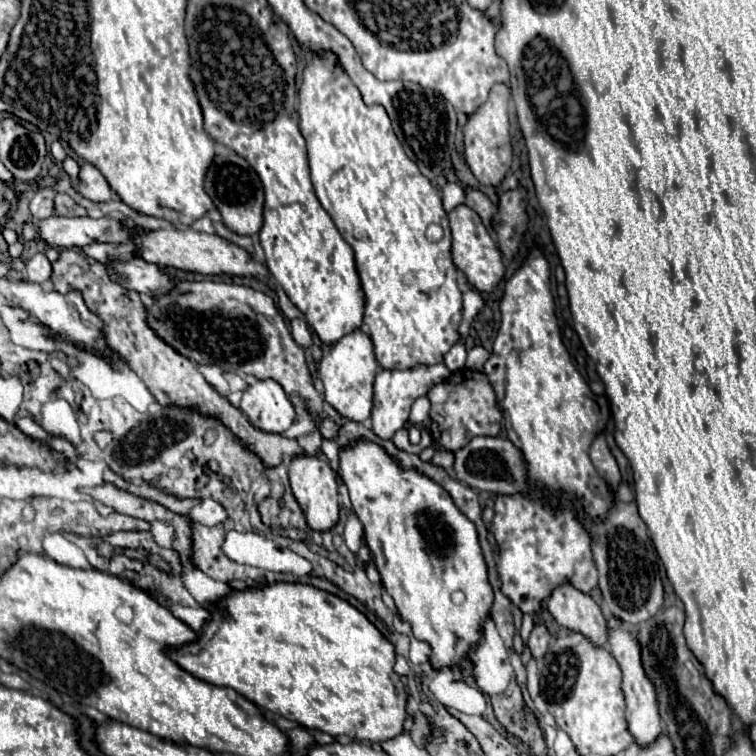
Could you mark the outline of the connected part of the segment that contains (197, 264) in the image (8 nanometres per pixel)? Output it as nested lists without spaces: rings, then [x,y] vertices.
[[[157,229],[157,231],[141,231],[135,233],[133,243],[139,247],[139,257],[143,257],[149,263],[157,263],[161,267],[177,267],[177,269],[185,269],[185,271],[197,271],[203,275],[219,275],[219,273],[229,273],[229,275],[247,275],[247,277],[259,277],[263,279],[269,287],[279,297],[279,308],[283,311],[283,315],[287,319],[305,318],[304,314],[289,301],[289,297],[283,290],[277,290],[276,287],[268,279],[269,273],[263,265],[259,265],[255,259],[251,259],[251,255],[247,251],[243,251],[241,247],[221,239],[219,235],[207,235],[207,233],[197,233],[193,229],[185,229],[185,231],[165,231],[165,229]]]

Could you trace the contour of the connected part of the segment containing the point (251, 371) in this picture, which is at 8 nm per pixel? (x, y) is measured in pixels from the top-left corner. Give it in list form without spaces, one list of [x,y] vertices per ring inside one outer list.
[[[183,281],[169,295],[153,301],[153,305],[149,307],[147,321],[149,321],[149,327],[155,329],[155,333],[163,341],[167,341],[171,347],[175,347],[181,355],[189,357],[191,361],[203,361],[209,365],[217,363],[221,365],[223,371],[239,371],[241,375],[255,375],[257,379],[275,379],[285,389],[285,393],[297,391],[301,399],[309,403],[311,411],[317,417],[321,417],[321,423],[319,423],[321,435],[327,439],[333,439],[337,435],[339,425],[335,423],[333,415],[329,415],[327,407],[323,405],[323,401],[319,399],[319,393],[315,391],[311,383],[311,375],[305,365],[305,353],[293,341],[287,329],[285,317],[281,315],[281,311],[277,309],[275,301],[269,295],[261,291],[253,291],[243,285],[233,285],[233,283],[223,283],[223,281],[201,281],[201,283]]]

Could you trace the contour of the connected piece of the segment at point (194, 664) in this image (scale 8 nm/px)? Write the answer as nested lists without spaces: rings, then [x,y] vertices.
[[[273,583],[257,589],[237,591],[225,597],[225,605],[219,605],[219,611],[215,609],[213,619],[207,623],[207,631],[199,631],[199,639],[195,643],[171,651],[171,659],[185,671],[207,683],[231,687],[275,715],[333,737],[353,735],[355,741],[383,743],[405,731],[403,723],[409,717],[409,693],[399,677],[397,695],[395,681],[391,677],[395,665],[395,647],[353,605],[327,591],[297,583]]]

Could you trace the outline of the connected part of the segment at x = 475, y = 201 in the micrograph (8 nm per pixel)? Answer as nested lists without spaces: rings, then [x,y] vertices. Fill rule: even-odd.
[[[467,189],[467,201],[465,201],[465,203],[467,203],[469,207],[473,207],[473,209],[481,215],[485,227],[491,229],[491,217],[493,217],[493,213],[495,213],[495,205],[489,201],[489,197],[487,197],[485,193],[481,193],[481,191]]]

